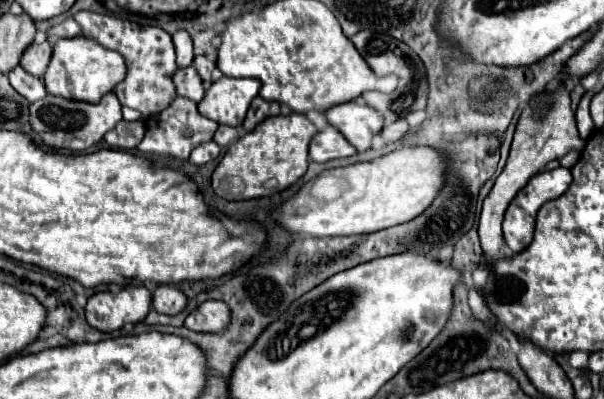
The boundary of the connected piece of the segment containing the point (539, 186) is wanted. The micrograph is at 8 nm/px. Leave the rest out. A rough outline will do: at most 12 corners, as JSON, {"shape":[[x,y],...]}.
{"shape":[[565,167],[541,171],[507,207],[503,237],[513,253],[533,241],[541,205],[571,185]]}

